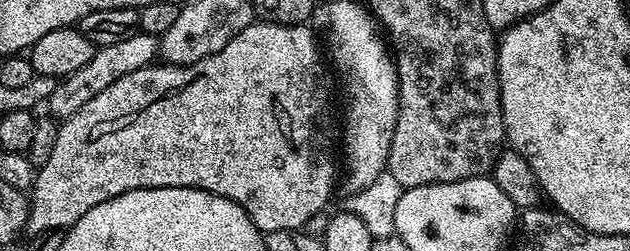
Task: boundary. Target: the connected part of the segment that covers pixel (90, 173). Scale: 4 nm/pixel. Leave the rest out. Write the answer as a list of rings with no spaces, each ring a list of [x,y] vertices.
[[[254,21],[246,29],[242,29],[242,33],[238,33],[238,37],[234,37],[222,49],[218,49],[218,53],[214,53],[210,57],[206,57],[202,61],[194,61],[188,65],[175,67],[173,63],[164,63],[157,65],[149,65],[138,69],[134,73],[126,73],[126,77],[118,77],[118,81],[114,81],[114,85],[106,85],[106,89],[102,89],[102,93],[98,93],[98,97],[93,97],[91,101],[86,101],[86,105],[82,105],[82,109],[78,109],[74,114],[67,116],[56,128],[56,140],[54,141],[54,149],[50,149],[50,157],[46,157],[44,163],[39,164],[36,171],[36,180],[30,190],[30,202],[28,205],[28,226],[29,232],[35,233],[45,231],[46,229],[54,229],[55,231],[73,227],[78,221],[78,217],[82,217],[82,213],[86,213],[90,209],[94,209],[94,205],[102,205],[102,201],[110,201],[110,197],[118,197],[122,193],[130,193],[134,189],[166,189],[167,187],[189,187],[190,189],[198,189],[206,193],[214,193],[218,197],[226,197],[230,201],[234,201],[240,208],[247,213],[250,221],[254,221],[254,225],[261,233],[270,231],[299,231],[304,228],[306,221],[310,221],[310,217],[314,217],[314,213],[324,211],[327,208],[328,198],[332,195],[332,190],[336,187],[336,163],[338,167],[338,159],[332,156],[332,115],[328,112],[328,87],[324,84],[324,67],[320,64],[320,51],[316,48],[316,39],[312,36],[311,26],[305,25],[278,25],[277,23],[262,23]]]

